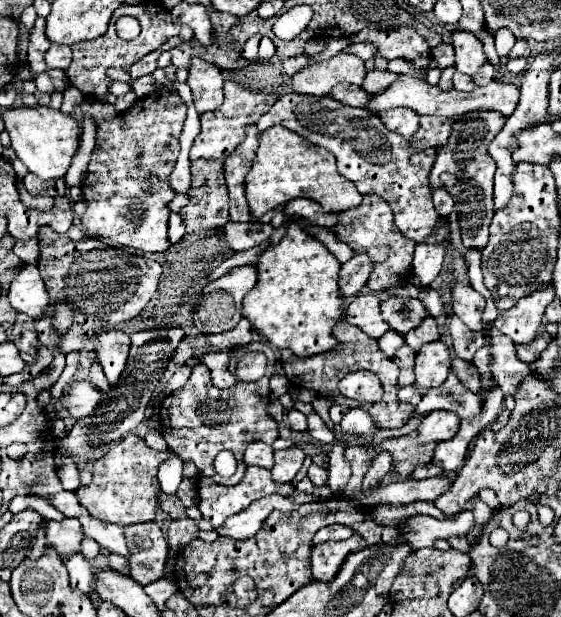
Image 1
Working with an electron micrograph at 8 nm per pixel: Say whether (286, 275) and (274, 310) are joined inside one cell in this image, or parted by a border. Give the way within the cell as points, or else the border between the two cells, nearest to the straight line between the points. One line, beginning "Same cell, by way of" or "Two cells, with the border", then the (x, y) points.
Same cell, by way of (275, 291)

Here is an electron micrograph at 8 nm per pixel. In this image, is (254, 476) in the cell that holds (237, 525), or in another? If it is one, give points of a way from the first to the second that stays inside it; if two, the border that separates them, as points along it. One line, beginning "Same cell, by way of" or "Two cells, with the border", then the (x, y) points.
Two cells, with the border (216, 529), (221, 527), (229, 517), (248, 509), (259, 499), (274, 494), (291, 497), (296, 490)

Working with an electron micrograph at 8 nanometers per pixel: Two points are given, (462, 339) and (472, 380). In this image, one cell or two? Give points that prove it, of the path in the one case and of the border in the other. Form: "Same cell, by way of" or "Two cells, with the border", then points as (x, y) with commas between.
Two cells, with the border (453, 356), (458, 357), (460, 360), (468, 361), (468, 364), (472, 364)

